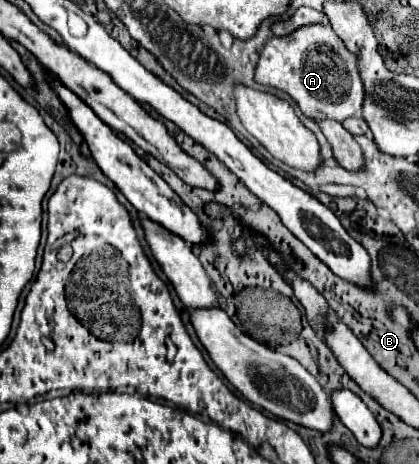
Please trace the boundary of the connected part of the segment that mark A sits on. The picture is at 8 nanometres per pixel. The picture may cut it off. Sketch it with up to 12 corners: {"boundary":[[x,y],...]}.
{"boundary":[[330,24],[270,38],[256,82],[316,122],[362,114],[356,56]]}

